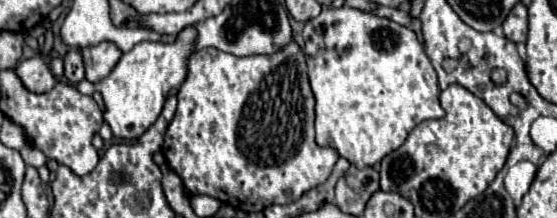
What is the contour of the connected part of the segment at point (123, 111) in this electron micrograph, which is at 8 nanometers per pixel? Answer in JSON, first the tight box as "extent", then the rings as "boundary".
{"extent":[96,27,196,139],"boundary":[[[186,27],[180,31],[176,43],[138,43],[132,51],[124,53],[116,67],[106,75],[100,83],[96,83],[96,91],[104,99],[104,121],[110,125],[114,137],[118,139],[138,139],[148,131],[150,125],[158,119],[166,97],[174,95],[184,77],[186,77],[186,61],[192,53],[196,29]]]}

